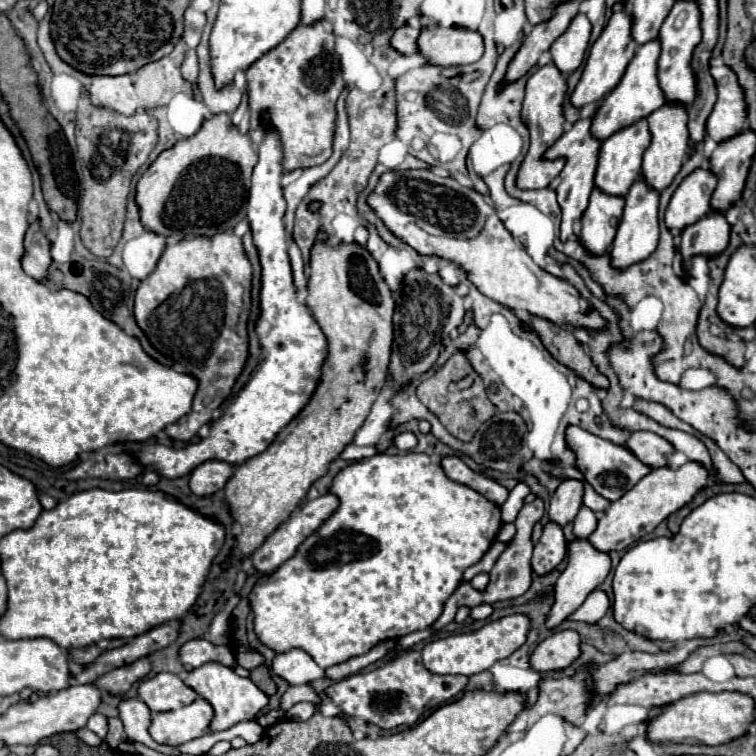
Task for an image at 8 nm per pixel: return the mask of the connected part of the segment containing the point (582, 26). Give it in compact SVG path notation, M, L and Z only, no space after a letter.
M576 15L568 29L552 43L550 55L552 63L562 75L576 71L586 55L590 43L590 21L586 15Z

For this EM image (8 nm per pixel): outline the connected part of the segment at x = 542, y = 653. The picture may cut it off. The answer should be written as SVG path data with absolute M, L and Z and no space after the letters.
M566 629L544 639L530 657L530 669L536 673L562 673L568 669L578 657L580 637L576 631Z

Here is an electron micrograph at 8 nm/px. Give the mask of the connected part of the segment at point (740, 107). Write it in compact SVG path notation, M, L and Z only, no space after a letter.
M710 67L710 73L716 81L718 99L716 105L706 121L706 135L716 141L724 143L724 139L732 139L746 129L746 103L744 91L736 81L736 75L730 67Z

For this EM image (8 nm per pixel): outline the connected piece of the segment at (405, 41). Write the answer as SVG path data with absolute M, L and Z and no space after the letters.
M418 17L408 19L408 23L406 23L404 27L398 27L398 29L392 33L392 37L390 37L390 47L396 49L396 51L402 53L402 55L414 55L414 53L418 53L418 49L416 49L416 39L418 39L418 35L420 35L420 29L422 29L422 25L420 25Z

